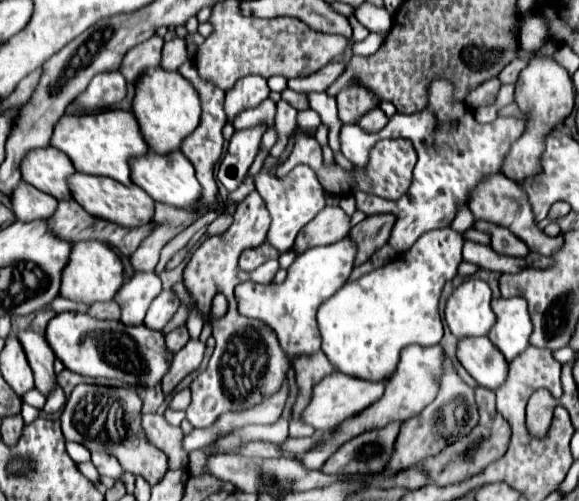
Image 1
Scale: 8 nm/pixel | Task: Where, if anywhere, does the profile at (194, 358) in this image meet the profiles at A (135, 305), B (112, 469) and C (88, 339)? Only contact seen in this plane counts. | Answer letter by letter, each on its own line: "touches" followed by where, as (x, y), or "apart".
A: apart
B: apart
C: touches (168, 369)

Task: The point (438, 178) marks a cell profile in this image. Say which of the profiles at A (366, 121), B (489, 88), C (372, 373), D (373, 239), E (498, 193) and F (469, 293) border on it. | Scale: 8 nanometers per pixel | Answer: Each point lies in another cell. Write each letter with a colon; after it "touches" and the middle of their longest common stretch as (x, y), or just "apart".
A: touches (372, 131)
B: touches (467, 105)
C: touches (422, 235)
D: touches (389, 213)
E: touches (481, 183)
F: apart

